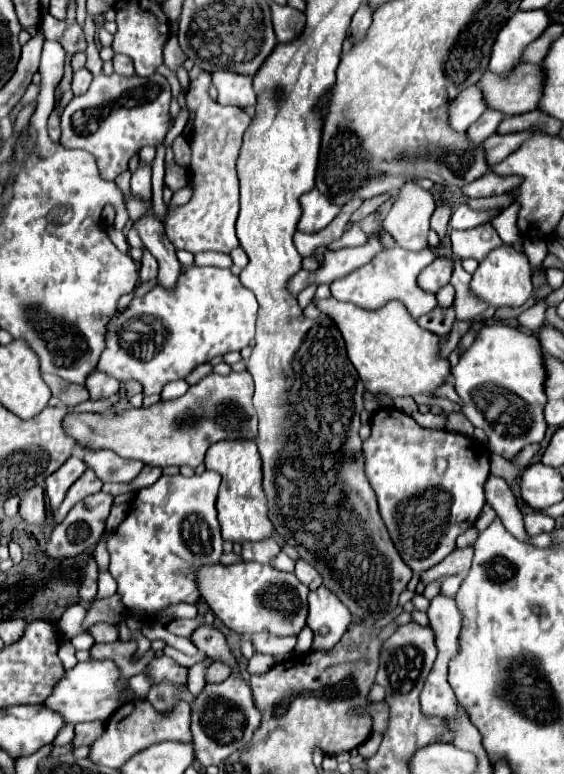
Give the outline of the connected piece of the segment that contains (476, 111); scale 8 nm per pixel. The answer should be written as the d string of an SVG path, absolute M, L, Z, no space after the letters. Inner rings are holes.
M476 85L464 89L448 105L448 123L454 131L466 131L486 111L482 93Z

